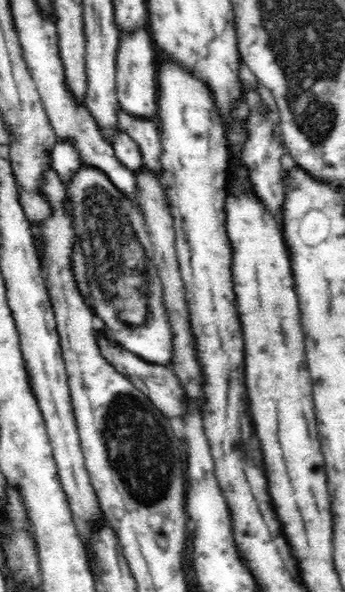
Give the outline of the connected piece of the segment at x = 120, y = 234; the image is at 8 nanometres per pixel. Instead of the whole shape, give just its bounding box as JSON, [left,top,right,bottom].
[65,164,174,366]

